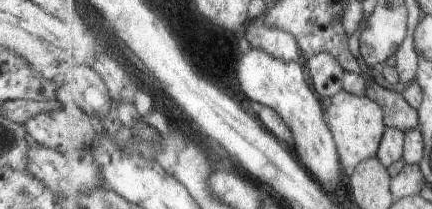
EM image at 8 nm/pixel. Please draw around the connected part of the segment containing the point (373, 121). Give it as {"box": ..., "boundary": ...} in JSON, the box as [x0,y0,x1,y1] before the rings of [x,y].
{"box":[328,90,390,177],"boundary":[[[343,90],[339,95],[332,98],[328,115],[335,137],[338,139],[344,171],[352,177],[361,163],[377,158],[380,154],[382,141],[386,137],[386,131],[390,129],[386,120],[387,112],[380,103],[371,97]]]}

